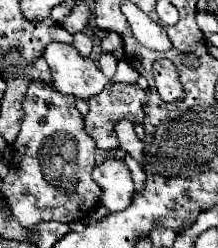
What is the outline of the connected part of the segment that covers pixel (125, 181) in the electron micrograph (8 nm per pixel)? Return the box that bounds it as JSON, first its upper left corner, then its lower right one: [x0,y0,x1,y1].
[93,157,133,212]

